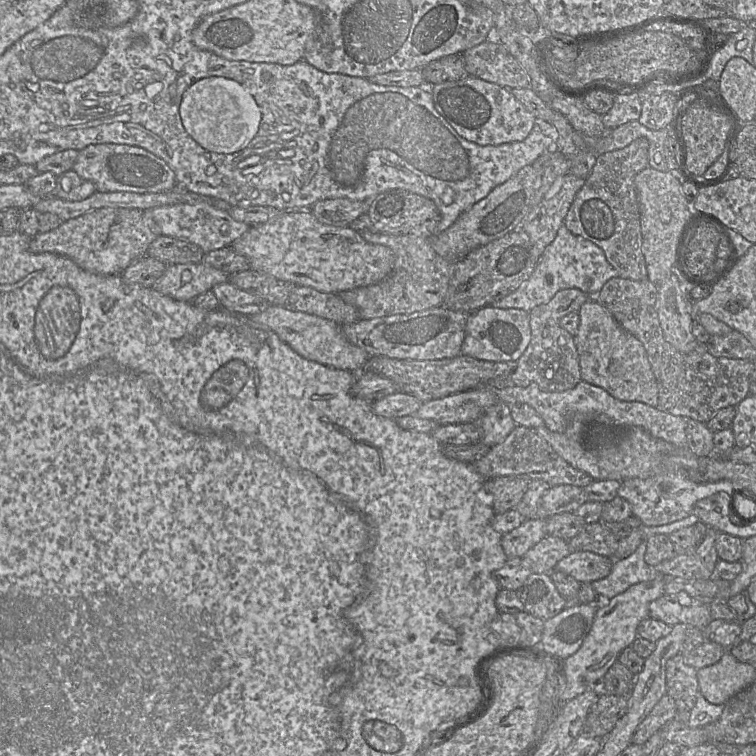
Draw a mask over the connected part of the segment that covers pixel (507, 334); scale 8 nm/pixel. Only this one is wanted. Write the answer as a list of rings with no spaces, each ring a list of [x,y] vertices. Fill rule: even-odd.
[[[485,306],[470,313],[466,322],[461,354],[479,360],[516,363],[531,340],[529,313],[516,308]]]

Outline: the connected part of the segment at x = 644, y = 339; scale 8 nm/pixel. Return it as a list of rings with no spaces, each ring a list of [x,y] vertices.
[[[622,277],[608,280],[595,296],[615,320],[644,346],[658,385],[657,409],[703,423],[720,409],[736,407],[749,392],[749,377],[753,362],[712,356],[706,344],[698,343],[688,353],[682,353],[663,336],[657,312],[657,286],[650,280],[635,281]]]

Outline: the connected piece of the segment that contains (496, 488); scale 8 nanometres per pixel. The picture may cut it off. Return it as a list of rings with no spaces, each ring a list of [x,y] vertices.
[[[500,476],[485,480],[484,489],[492,497],[492,509],[495,514],[513,509],[521,501],[528,482],[519,476]]]

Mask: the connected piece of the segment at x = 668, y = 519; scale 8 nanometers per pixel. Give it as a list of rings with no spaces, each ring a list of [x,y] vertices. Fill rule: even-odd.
[[[669,472],[646,479],[633,478],[621,483],[617,496],[631,505],[632,515],[638,517],[643,526],[654,527],[684,519],[693,513],[695,504],[717,492],[734,494],[733,483],[729,480],[695,483],[685,474]]]

